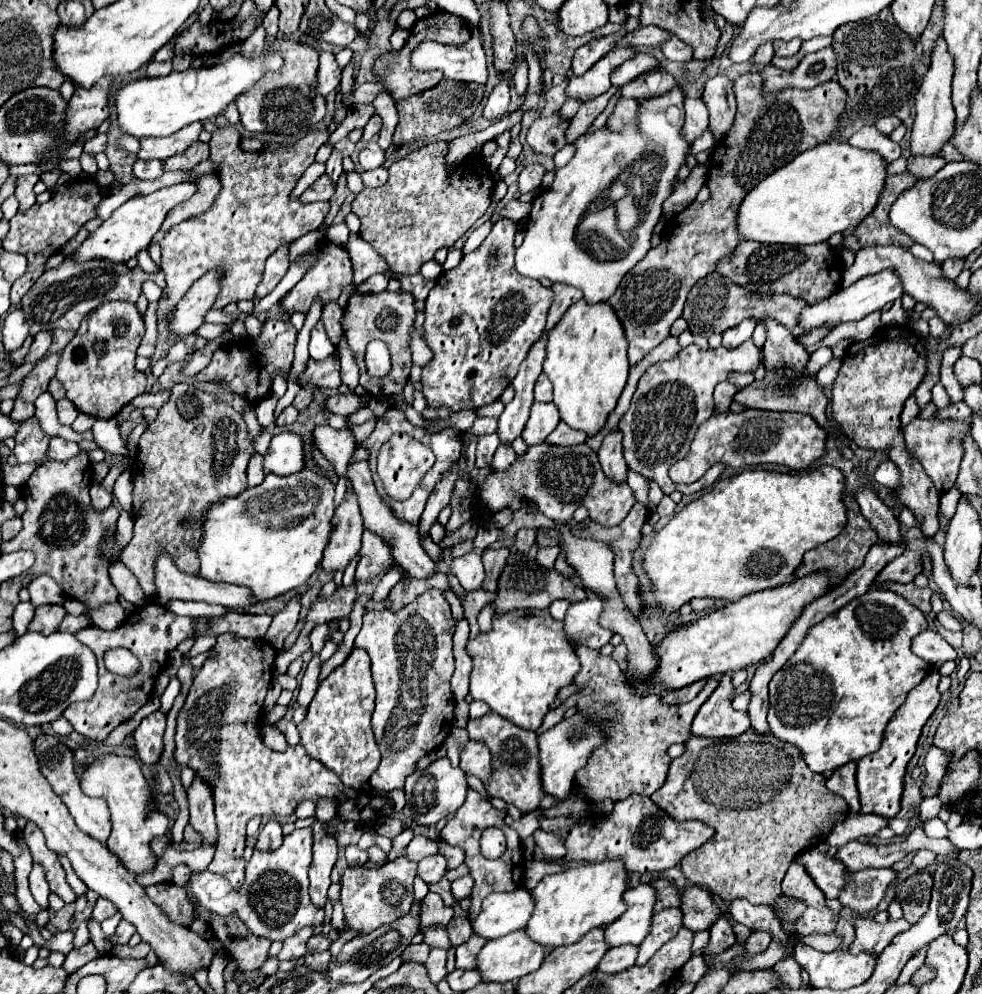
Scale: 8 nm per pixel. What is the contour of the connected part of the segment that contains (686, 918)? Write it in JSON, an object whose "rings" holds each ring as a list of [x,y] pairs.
{"rings":[[[697,886],[687,888],[683,892],[681,910],[683,910],[683,926],[693,932],[709,930],[723,916],[713,896]]]}

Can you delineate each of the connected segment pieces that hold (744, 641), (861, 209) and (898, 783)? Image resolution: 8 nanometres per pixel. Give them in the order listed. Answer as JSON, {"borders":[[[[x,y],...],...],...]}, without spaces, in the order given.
{"borders":[[[[803,576],[803,580],[793,580],[793,582],[783,584],[779,588],[749,594],[749,596],[741,598],[739,602],[733,602],[733,604],[727,604],[721,610],[709,612],[707,616],[699,618],[689,628],[681,628],[681,630],[669,634],[655,648],[659,658],[661,658],[661,664],[657,668],[653,684],[663,682],[665,688],[683,688],[691,682],[697,682],[697,680],[703,680],[703,678],[709,678],[709,676],[721,676],[725,672],[741,670],[741,668],[747,668],[751,664],[759,664],[759,662],[767,660],[771,656],[771,652],[779,646],[783,636],[789,632],[791,624],[799,618],[803,608],[807,604],[815,602],[817,598],[825,596],[825,592],[827,592],[827,576]]],[[[825,142],[805,150],[785,168],[773,172],[751,192],[747,192],[737,218],[739,232],[747,240],[757,240],[763,244],[819,244],[837,232],[853,230],[873,212],[875,204],[879,202],[883,182],[887,180],[887,166],[889,164],[883,162],[877,152],[867,152],[847,142]]],[[[931,670],[925,680],[915,686],[907,700],[899,706],[899,712],[895,712],[895,716],[891,718],[891,722],[887,724],[887,732],[883,736],[883,744],[877,752],[873,752],[871,756],[863,756],[863,760],[857,760],[857,790],[859,790],[859,802],[861,802],[861,813],[873,813],[883,816],[883,818],[895,817],[899,812],[899,798],[903,792],[903,774],[905,774],[905,766],[911,760],[913,752],[915,752],[915,744],[919,740],[921,728],[927,722],[927,718],[933,714],[933,710],[939,704],[939,672]]]]}

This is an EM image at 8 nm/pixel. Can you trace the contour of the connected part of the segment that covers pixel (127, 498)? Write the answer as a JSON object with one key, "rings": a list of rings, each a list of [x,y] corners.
{"rings":[[[124,471],[116,480],[114,485],[114,495],[118,499],[123,510],[132,512],[132,491],[133,482],[131,480],[131,471]]]}

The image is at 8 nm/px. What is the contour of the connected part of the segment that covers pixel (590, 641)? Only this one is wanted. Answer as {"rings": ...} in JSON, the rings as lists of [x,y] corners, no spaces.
{"rings":[[[597,596],[571,604],[565,614],[567,638],[587,648],[595,650],[603,648],[613,638],[613,632],[599,624],[601,612],[603,612],[603,602]]]}

